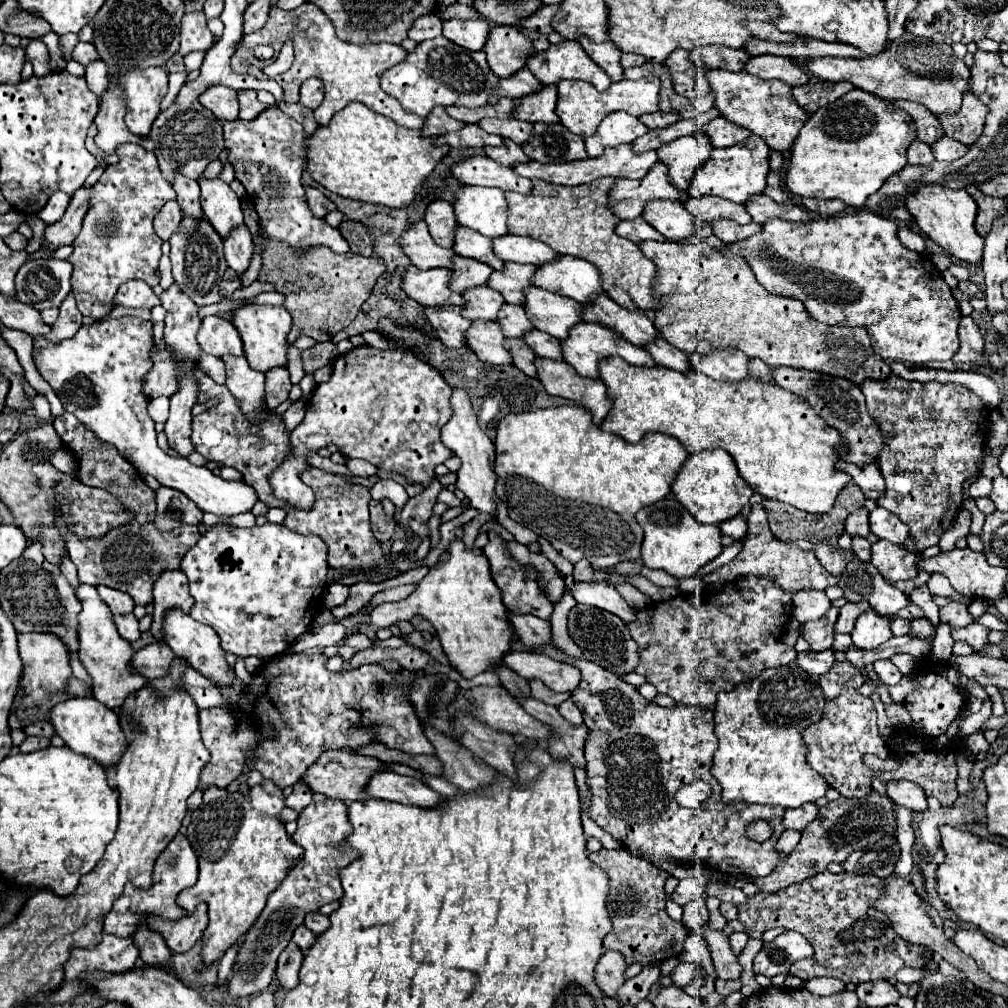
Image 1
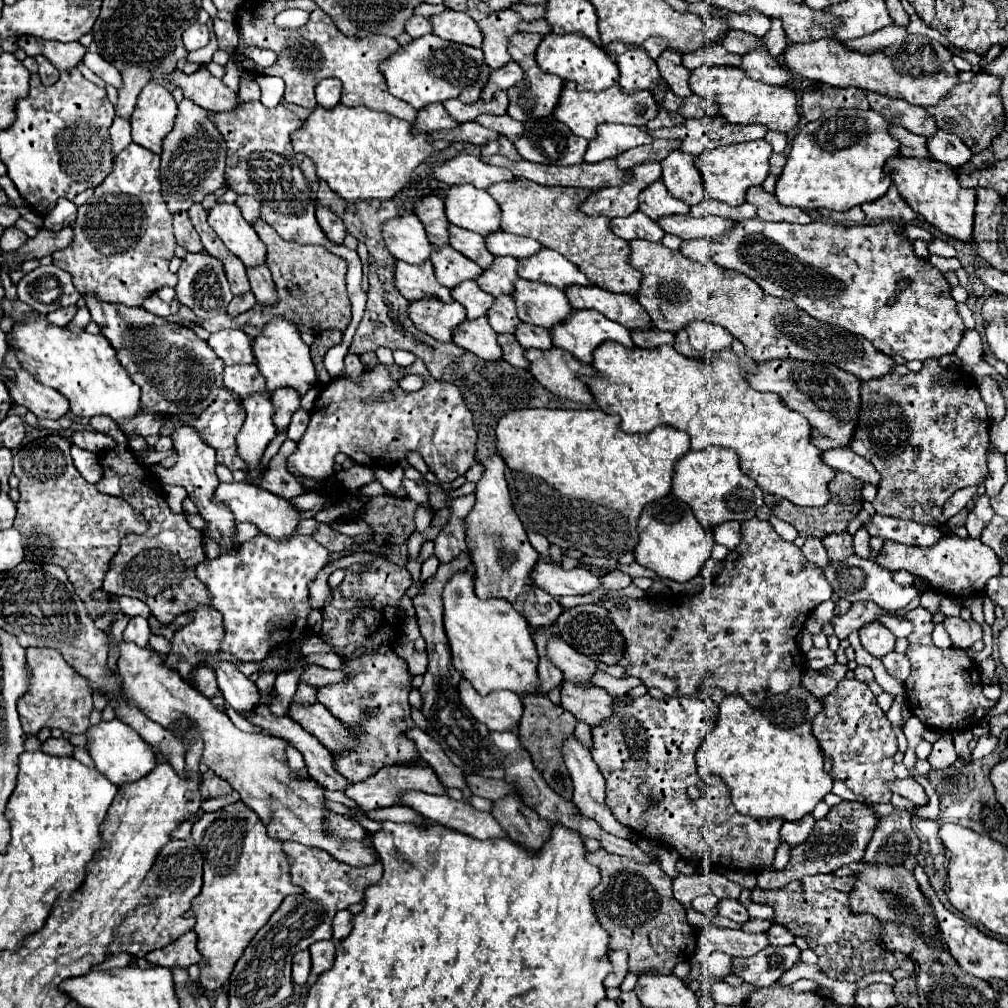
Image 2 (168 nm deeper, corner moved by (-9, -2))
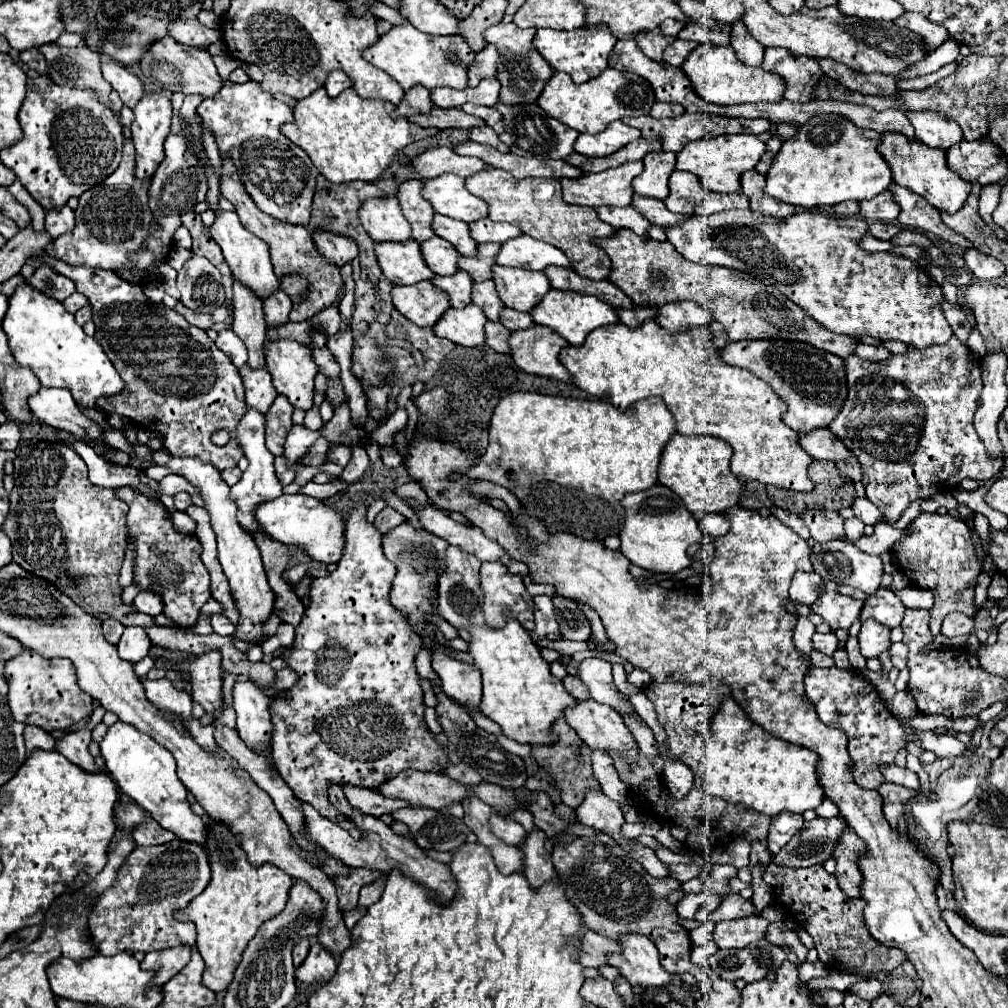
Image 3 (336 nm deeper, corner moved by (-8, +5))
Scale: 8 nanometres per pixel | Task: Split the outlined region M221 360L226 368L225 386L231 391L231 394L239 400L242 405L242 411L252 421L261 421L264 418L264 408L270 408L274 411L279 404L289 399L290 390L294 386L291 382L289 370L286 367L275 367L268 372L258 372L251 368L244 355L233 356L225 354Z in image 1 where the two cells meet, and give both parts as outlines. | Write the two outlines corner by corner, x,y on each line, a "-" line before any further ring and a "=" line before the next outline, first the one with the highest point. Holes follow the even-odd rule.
225,354
221,360
226,368
224,385
239,400
246,416
252,421
261,421
264,418
264,408
266,408
265,373
251,368
244,355
=
275,367
265,373
265,403
274,411
279,404
289,399
291,382
289,370
286,367

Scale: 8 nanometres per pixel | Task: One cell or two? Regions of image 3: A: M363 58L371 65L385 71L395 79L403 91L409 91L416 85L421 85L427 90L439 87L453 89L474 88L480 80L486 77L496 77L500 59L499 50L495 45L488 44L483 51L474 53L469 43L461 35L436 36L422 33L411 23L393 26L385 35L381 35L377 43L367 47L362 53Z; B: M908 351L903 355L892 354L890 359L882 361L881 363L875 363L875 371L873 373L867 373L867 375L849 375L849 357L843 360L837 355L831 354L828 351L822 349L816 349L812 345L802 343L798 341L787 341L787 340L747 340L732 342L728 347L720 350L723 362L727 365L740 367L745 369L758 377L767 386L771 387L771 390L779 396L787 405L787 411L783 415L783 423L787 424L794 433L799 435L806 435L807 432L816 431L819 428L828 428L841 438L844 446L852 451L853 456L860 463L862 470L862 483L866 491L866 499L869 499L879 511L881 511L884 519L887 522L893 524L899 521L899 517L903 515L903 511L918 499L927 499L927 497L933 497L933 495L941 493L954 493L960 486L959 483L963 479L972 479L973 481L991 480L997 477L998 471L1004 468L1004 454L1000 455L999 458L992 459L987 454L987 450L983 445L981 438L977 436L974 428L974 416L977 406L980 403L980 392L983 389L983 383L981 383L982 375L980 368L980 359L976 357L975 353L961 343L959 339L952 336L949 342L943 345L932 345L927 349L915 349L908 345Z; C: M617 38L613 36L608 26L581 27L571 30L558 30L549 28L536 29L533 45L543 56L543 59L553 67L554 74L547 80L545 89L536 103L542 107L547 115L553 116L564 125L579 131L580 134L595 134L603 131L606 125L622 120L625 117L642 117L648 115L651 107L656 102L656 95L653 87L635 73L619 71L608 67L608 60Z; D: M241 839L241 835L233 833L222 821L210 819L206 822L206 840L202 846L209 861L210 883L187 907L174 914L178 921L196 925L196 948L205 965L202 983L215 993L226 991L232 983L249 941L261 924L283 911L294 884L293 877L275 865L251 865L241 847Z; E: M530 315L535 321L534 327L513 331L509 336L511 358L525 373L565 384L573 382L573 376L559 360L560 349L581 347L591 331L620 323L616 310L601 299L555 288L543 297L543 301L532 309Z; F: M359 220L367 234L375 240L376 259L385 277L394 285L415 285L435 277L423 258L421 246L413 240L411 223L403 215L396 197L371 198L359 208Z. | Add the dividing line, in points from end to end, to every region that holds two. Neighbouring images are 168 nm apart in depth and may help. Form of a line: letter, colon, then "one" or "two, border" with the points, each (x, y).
A: two, border (476, 54), (467, 68), (468, 85)
B: two, border (844, 360), (847, 387), (846, 398), (838, 413), (827, 425), (828, 427)
C: two, border (608, 67), (597, 76), (582, 83), (575, 83), (564, 71), (554, 72)
D: one
E: two, border (535, 324), (547, 326), (562, 336), (570, 345)
F: two, border (412, 239), (410, 238), (403, 242), (390, 242), (386, 240), (375, 242)

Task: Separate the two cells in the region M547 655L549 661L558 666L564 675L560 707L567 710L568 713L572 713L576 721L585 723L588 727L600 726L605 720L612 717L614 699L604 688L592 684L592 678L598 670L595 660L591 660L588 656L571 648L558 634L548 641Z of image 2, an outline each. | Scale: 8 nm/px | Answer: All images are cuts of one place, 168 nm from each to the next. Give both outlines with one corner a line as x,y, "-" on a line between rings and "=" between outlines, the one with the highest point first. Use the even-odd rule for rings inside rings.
558,634
548,641
547,655
549,661
562,670
563,681
581,687
592,684
592,678
598,670
597,662
571,648
=
563,681
561,689
560,707
572,713
576,721
593,727
612,717
614,699
604,688
595,684
581,687

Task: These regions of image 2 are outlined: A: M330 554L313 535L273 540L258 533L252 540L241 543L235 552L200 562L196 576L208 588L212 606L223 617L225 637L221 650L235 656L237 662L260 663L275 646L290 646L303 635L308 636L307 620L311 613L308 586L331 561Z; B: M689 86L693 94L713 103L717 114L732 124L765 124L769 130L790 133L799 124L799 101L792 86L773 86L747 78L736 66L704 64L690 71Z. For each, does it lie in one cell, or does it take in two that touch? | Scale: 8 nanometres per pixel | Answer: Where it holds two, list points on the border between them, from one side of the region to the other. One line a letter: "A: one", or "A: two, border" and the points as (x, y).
A: one
B: one

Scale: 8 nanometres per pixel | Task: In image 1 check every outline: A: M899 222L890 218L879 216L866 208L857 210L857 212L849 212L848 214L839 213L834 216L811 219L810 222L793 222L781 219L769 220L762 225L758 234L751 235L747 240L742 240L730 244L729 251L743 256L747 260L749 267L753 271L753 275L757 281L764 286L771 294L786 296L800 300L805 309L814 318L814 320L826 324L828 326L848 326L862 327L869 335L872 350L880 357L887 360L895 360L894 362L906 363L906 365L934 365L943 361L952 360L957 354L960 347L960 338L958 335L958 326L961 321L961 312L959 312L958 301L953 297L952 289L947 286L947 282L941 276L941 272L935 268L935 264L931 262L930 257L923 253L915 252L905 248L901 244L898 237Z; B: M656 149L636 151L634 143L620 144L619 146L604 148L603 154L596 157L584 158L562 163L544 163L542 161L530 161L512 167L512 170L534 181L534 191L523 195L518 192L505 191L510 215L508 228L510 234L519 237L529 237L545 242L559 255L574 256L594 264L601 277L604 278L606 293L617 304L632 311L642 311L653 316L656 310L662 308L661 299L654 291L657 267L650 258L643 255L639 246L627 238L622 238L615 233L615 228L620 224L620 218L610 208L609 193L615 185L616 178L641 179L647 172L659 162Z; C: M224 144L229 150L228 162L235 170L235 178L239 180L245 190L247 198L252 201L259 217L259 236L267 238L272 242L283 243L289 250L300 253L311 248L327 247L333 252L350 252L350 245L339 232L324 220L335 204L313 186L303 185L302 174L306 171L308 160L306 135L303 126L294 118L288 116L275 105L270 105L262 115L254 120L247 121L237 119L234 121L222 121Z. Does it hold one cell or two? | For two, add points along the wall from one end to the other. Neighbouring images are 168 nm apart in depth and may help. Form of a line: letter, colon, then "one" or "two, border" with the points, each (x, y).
A: one
B: two, border (615, 178), (611, 175), (606, 175), (576, 185), (562, 185), (542, 179), (534, 181)
C: two, border (304, 185), (303, 189), (308, 208), (315, 215), (323, 219)

